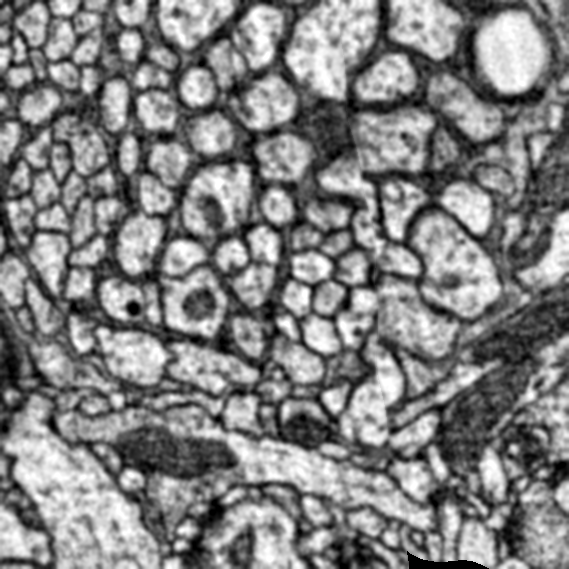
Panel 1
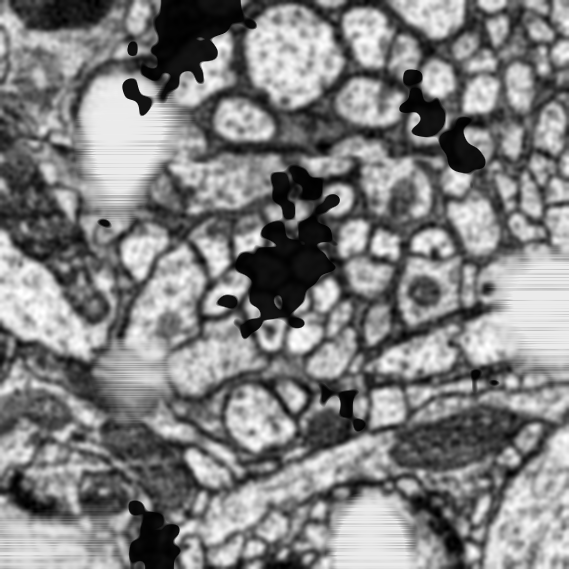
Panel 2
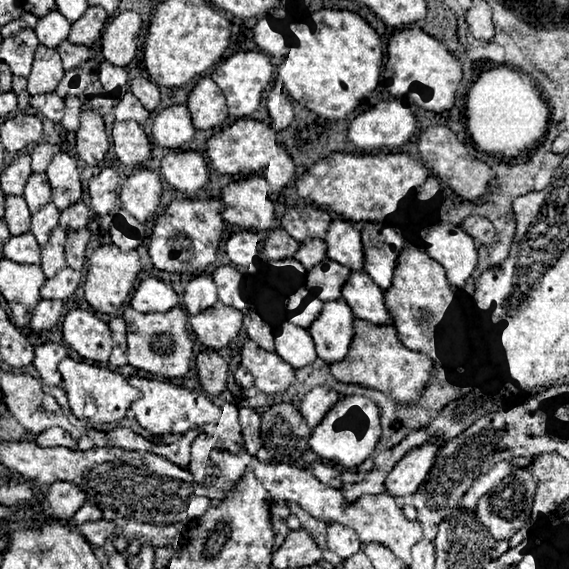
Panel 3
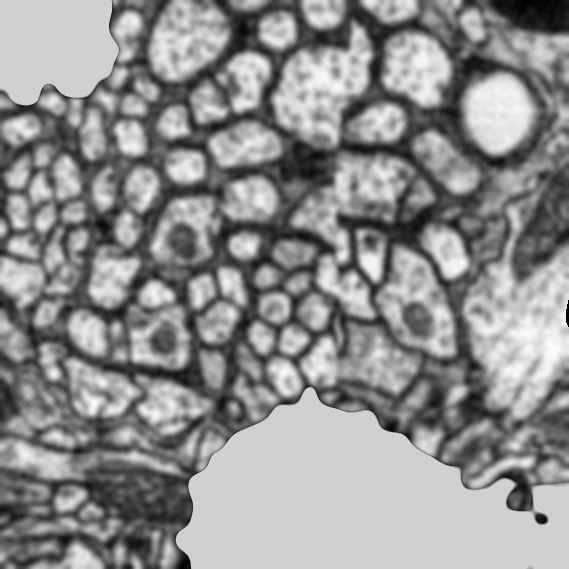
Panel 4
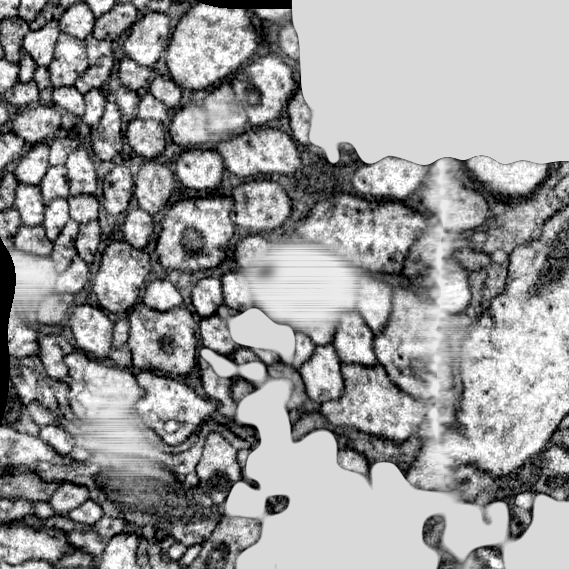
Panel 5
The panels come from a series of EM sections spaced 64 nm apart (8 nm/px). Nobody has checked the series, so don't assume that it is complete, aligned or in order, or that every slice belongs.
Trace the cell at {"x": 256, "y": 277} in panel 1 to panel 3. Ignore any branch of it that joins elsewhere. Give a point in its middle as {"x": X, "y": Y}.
{"x": 217, "y": 328}

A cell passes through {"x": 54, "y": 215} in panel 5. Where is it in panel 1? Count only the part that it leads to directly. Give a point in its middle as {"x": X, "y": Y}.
{"x": 74, "y": 187}

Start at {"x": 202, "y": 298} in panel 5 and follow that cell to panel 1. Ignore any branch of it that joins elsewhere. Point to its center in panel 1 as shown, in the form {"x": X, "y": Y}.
{"x": 231, "y": 256}

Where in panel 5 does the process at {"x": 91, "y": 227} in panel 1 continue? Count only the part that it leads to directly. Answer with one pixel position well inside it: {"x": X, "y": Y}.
{"x": 64, "y": 253}

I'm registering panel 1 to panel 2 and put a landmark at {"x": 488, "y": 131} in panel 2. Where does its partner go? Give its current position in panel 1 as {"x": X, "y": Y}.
{"x": 147, "y": 142}

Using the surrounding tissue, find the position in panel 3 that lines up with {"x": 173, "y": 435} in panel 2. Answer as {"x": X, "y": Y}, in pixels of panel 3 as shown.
{"x": 433, "y": 444}

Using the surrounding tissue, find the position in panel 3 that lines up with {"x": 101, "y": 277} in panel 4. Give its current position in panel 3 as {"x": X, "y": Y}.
{"x": 97, "y": 278}

